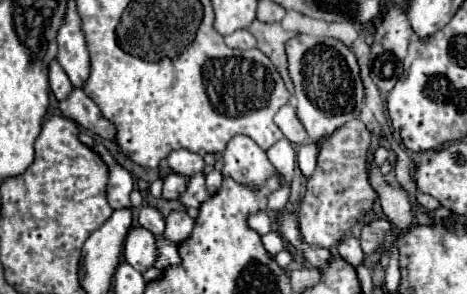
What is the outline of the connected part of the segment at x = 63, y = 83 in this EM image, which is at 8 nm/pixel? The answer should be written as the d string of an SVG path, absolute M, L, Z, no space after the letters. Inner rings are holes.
M57 60L49 62L49 86L51 86L53 94L57 96L57 100L67 98L67 94L73 90L71 80L67 78L67 74L63 72L63 68Z

